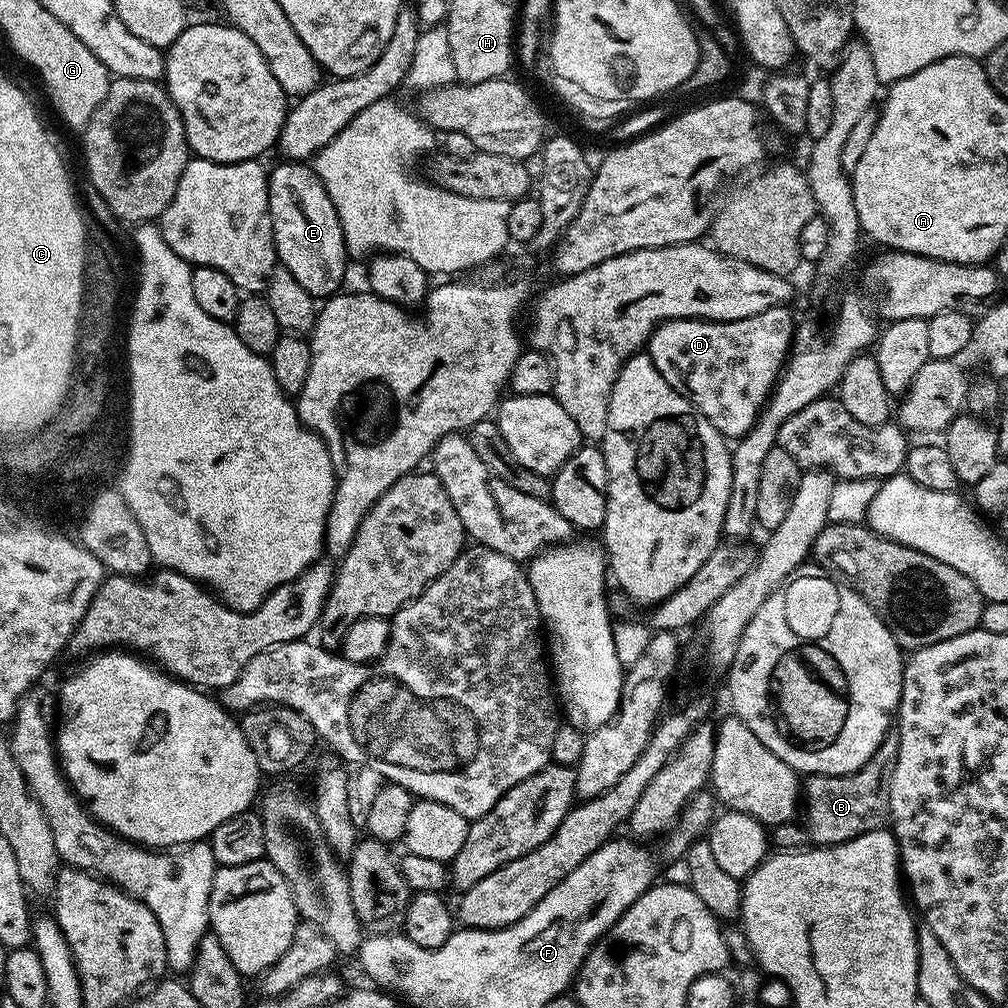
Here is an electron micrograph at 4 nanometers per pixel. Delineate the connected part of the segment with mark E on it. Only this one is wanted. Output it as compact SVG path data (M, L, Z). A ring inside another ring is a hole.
M280 162L276 169L268 172L268 201L277 261L286 270L290 270L294 278L298 278L302 290L306 290L313 298L337 295L341 291L340 283L344 280L344 271L348 268L350 257L342 234L342 226L338 222L338 214L334 210L334 202L330 202L330 194L324 189L324 183L319 176L307 163Z

